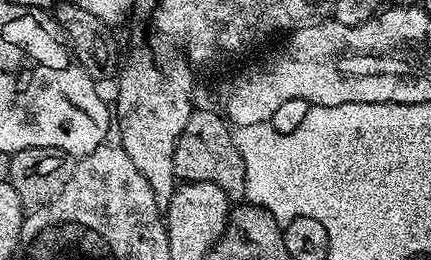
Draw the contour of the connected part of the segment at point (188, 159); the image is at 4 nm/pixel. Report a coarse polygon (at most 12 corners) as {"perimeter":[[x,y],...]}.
{"perimeter":[[217,111],[190,113],[175,177],[245,201],[244,158]]}

